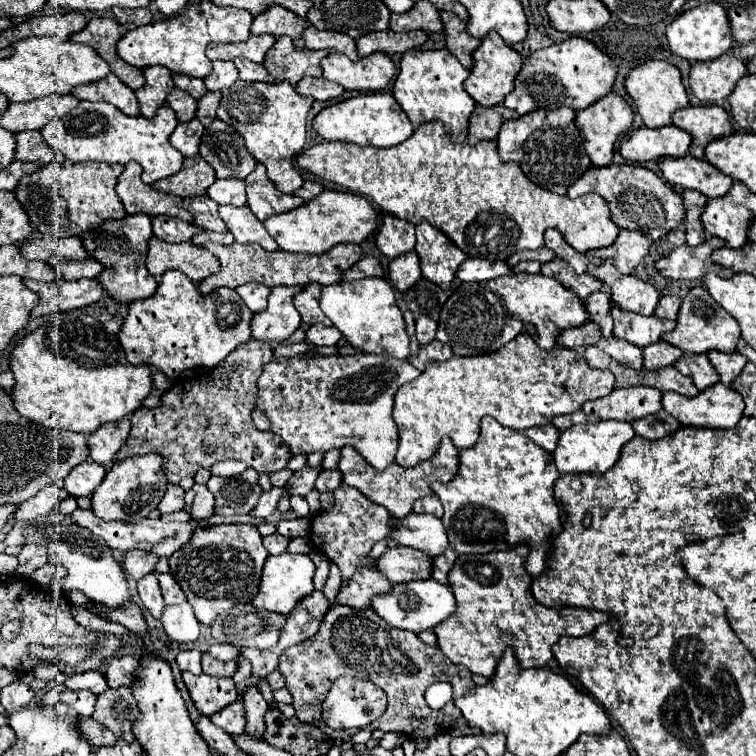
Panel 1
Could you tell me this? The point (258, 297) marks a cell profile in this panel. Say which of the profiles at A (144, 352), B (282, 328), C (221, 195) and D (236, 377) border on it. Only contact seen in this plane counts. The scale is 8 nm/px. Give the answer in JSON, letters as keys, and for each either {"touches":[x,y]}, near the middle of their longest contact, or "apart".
{"A":{"touches":[243,302]},"B":{"touches":[266,303]},"C":"apart","D":"apart"}

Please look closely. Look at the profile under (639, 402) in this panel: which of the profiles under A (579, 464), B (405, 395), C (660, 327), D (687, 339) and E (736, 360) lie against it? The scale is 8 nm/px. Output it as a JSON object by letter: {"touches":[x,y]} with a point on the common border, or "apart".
{"A":{"touches":[613,419]},"B":{"touches":[596,398]},"C":"apart","D":"apart","E":"apart"}

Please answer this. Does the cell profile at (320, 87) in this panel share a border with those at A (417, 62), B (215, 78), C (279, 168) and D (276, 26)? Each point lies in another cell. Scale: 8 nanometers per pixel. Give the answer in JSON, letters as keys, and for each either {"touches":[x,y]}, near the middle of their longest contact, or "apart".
{"A":"apart","B":"apart","C":{"touches":[302,95]},"D":"apart"}

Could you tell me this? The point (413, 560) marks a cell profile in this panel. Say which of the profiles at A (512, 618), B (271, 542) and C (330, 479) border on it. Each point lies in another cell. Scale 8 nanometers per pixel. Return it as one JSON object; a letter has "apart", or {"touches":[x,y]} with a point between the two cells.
{"A":"apart","B":"apart","C":"apart"}

